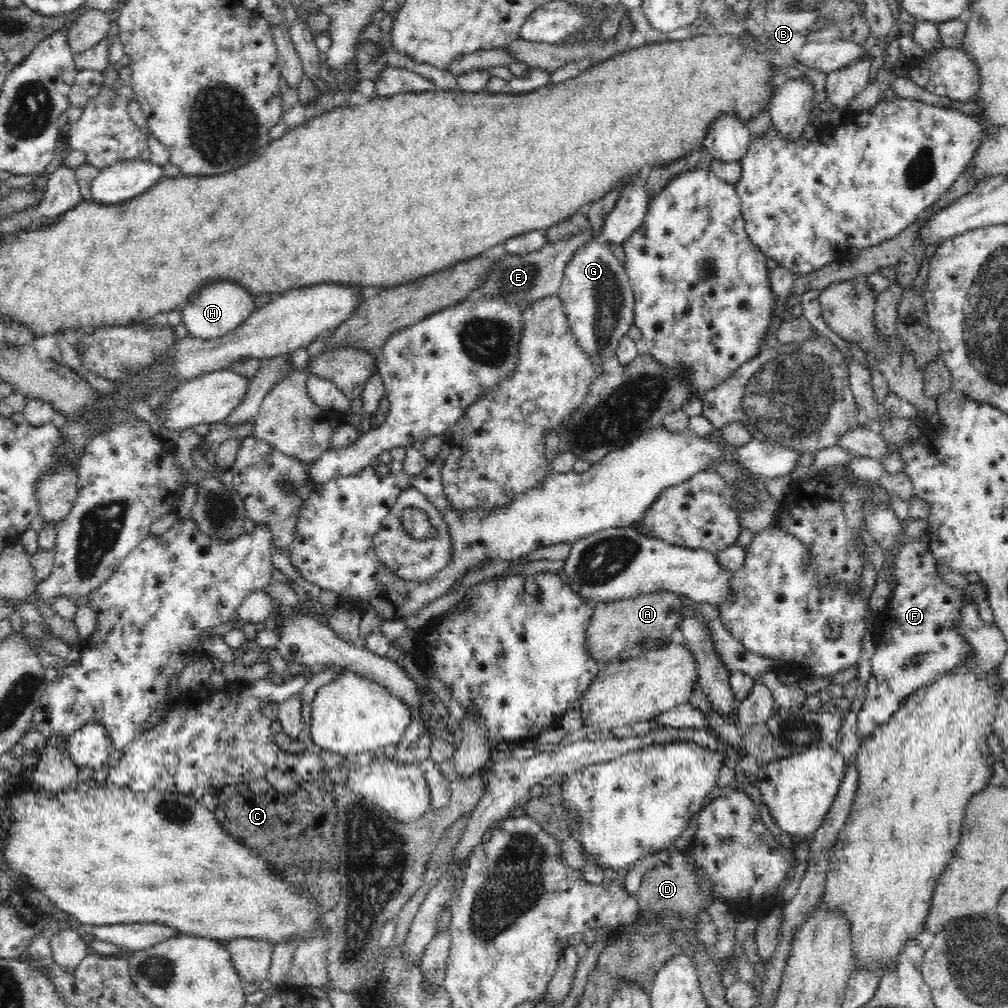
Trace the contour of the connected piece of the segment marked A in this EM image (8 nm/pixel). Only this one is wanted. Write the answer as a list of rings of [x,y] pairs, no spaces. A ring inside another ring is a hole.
[[[658,590],[652,594],[636,594],[626,600],[599,602],[593,605],[591,621],[585,632],[587,653],[601,665],[618,658],[622,650],[629,648],[634,652],[638,646],[648,641],[655,643],[669,637],[676,628],[679,628],[683,606],[678,593],[668,590]]]

